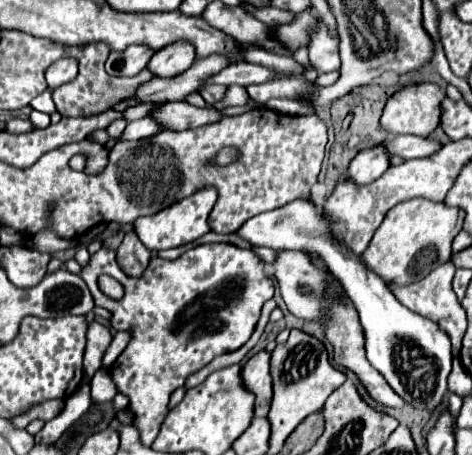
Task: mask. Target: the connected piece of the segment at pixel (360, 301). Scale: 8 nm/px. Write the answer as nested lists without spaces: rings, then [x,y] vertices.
[[[295,199],[285,207],[251,217],[237,233],[257,247],[269,247],[273,251],[303,251],[317,257],[333,275],[337,275],[359,313],[369,363],[409,407],[429,413],[435,411],[447,393],[447,377],[451,373],[449,337],[427,317],[401,305],[387,289],[385,281],[371,271],[359,255],[345,247],[345,243],[337,241],[331,225],[333,221],[319,211],[311,199]]]

